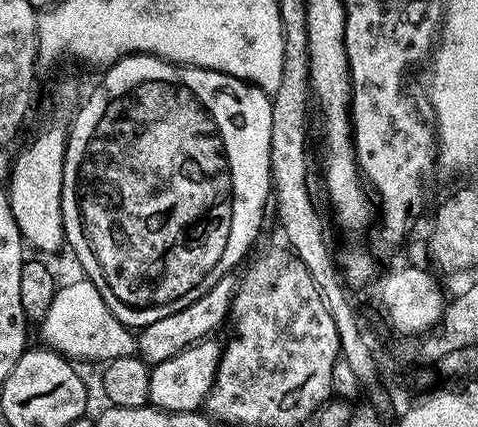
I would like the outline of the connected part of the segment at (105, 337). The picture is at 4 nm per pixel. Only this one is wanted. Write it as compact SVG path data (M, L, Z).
M78 277L72 283L67 283L58 288L53 297L53 303L49 305L49 311L41 321L43 327L42 342L52 351L76 361L75 359L85 359L87 361L97 361L104 363L113 357L125 357L126 355L136 354L137 339L133 334L132 328L126 327L113 312L107 308L101 293L97 293L97 285L93 285L91 280L86 277Z

